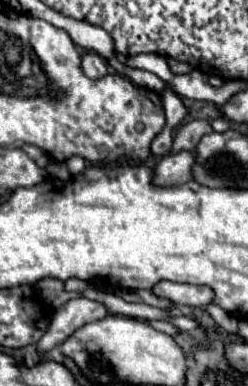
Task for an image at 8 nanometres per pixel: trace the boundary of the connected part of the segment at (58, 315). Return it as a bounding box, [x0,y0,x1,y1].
[37,296,107,352]

